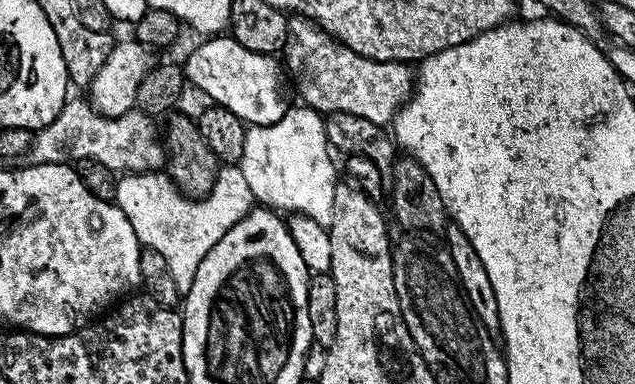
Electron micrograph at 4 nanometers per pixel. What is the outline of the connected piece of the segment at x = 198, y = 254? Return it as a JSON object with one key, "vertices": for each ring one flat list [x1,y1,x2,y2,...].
{"vertices":[[236,165,221,166,216,172,214,185,203,197,185,195,167,174,155,175,154,171,149,169,143,173,128,173,117,178,114,202,122,209,122,213,126,213,130,225,134,225,134,233,140,238,141,244,150,249,158,249,158,253,166,257,166,265,170,265,170,277,174,277,174,285,178,285,178,289,186,293,194,281,194,273,198,273,198,265,202,265,202,257,206,257,206,253,210,253,210,249,214,249,214,245,222,241,225,233,253,210,254,196]]}

